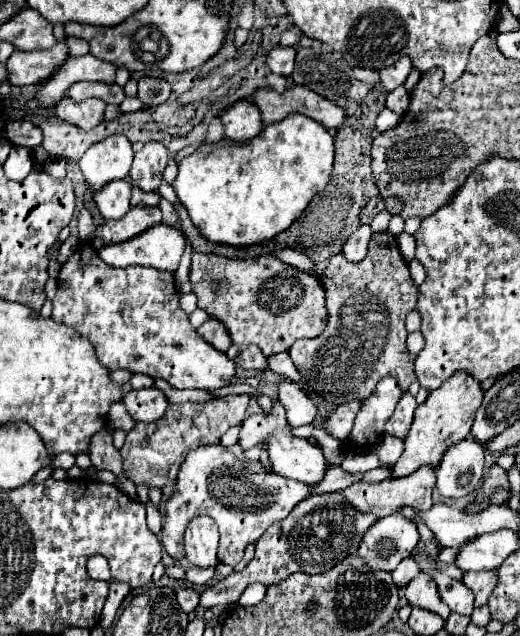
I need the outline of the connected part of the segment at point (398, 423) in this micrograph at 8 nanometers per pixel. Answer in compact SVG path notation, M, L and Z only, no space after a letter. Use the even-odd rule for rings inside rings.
M404 393L396 405L396 411L392 415L392 419L388 421L386 425L386 433L388 435L396 435L400 439L406 437L410 425L412 425L412 419L414 419L414 409L416 409L416 399L410 395L410 393Z

